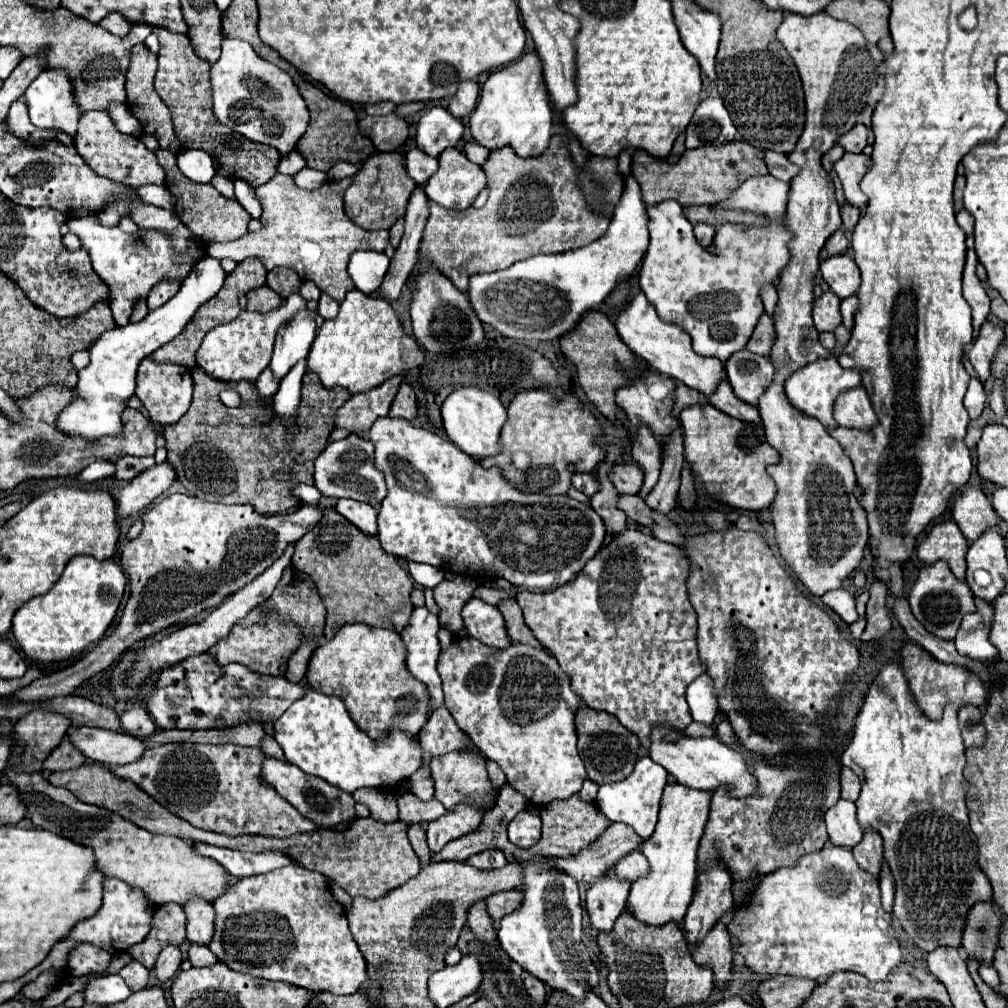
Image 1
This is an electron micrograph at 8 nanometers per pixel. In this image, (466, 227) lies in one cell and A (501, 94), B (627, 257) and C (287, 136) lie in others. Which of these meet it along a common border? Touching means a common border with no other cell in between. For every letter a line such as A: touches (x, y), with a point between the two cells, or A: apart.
A: touches (519, 155)
B: touches (538, 254)
C: apart

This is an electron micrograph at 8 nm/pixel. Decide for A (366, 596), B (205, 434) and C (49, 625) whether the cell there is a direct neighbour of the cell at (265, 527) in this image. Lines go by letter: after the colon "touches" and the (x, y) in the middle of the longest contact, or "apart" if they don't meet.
A: touches (313, 527)
B: touches (238, 504)
C: touches (83, 653)

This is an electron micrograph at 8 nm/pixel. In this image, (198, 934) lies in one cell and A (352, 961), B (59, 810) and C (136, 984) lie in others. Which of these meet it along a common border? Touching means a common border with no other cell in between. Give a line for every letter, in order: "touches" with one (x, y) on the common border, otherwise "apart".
A: touches (214, 925)
B: touches (199, 897)
C: apart

